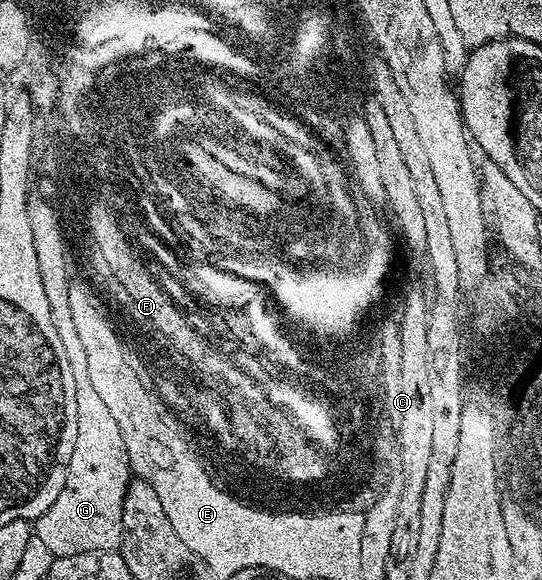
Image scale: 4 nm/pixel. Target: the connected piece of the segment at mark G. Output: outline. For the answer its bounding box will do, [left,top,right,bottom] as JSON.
[33,275,132,558]

